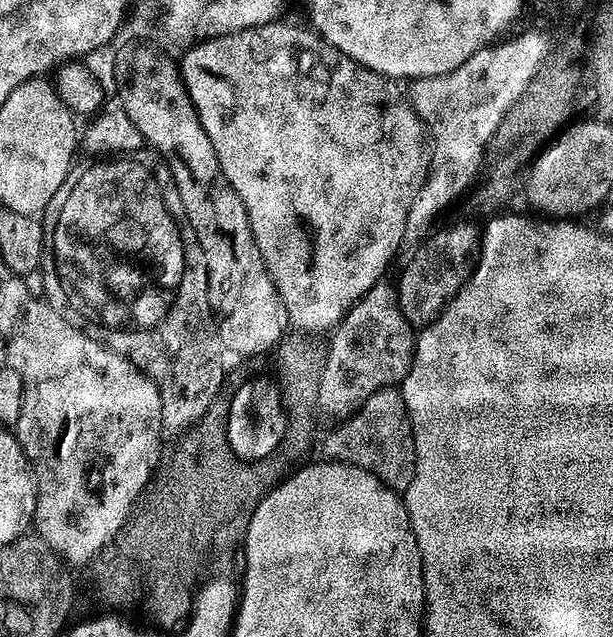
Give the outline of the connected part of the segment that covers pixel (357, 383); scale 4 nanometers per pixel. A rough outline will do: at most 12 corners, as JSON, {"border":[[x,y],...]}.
{"border":[[381,280],[335,329],[325,402],[352,410],[404,381],[416,351]]}

